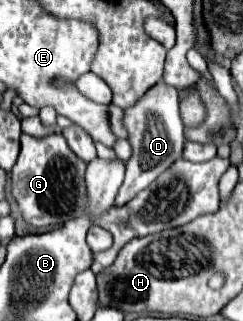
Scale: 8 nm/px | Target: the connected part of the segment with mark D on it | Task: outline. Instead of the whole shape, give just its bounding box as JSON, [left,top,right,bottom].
[114,83,184,207]

